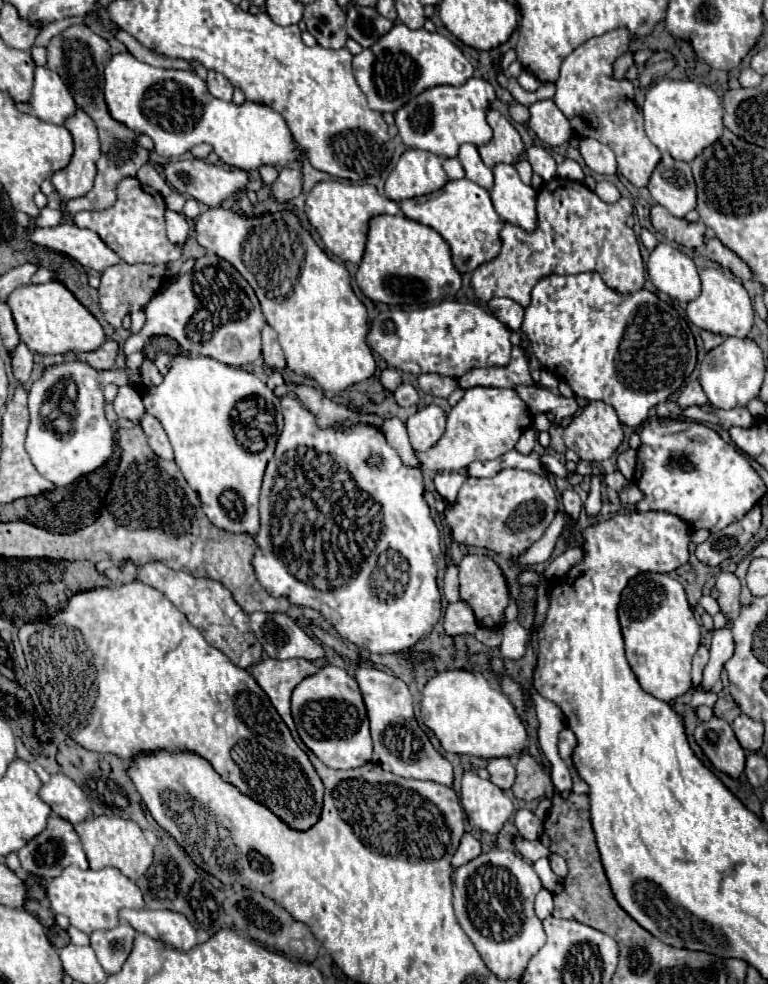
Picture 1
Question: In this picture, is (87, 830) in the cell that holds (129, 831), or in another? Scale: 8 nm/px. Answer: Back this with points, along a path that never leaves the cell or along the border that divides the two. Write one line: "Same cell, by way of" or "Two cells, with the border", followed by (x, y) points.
Same cell, by way of (123, 827), (104, 821)

